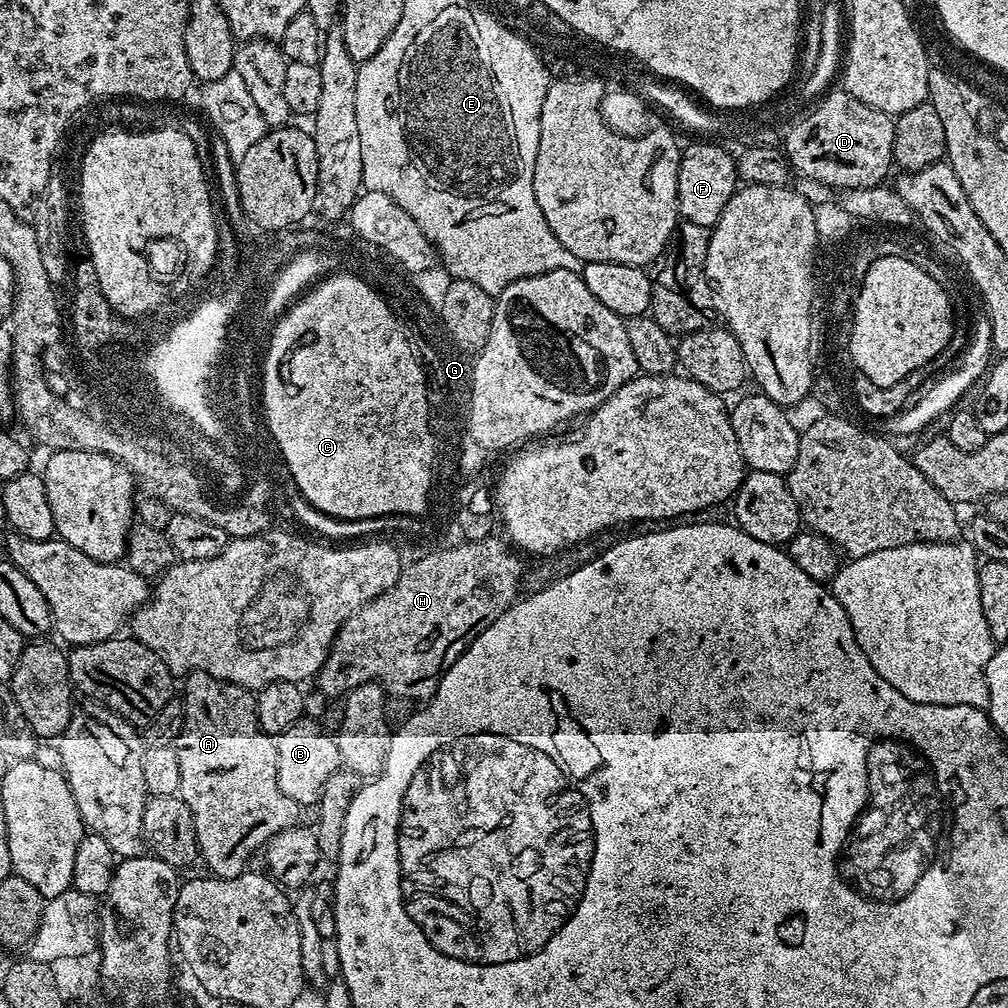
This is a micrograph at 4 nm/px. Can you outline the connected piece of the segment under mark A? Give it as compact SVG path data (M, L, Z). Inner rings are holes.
M190 672L183 677L184 693L182 699L184 701L184 725L182 726L182 734L175 742L175 750L178 754L178 771L182 777L180 783L179 795L186 802L186 806L190 806L190 814L194 818L194 830L198 838L198 846L200 847L199 859L204 860L204 864L209 868L213 877L225 880L226 878L238 878L249 867L248 859L251 858L252 852L259 853L261 849L267 845L268 841L274 839L279 832L287 828L297 827L296 820L302 812L302 805L294 802L294 798L286 798L286 794L282 794L282 790L278 786L278 750L273 737L264 732L260 728L258 722L258 714L256 713L256 698L249 689L239 688L237 684L231 684L225 680L214 678L205 672Z

